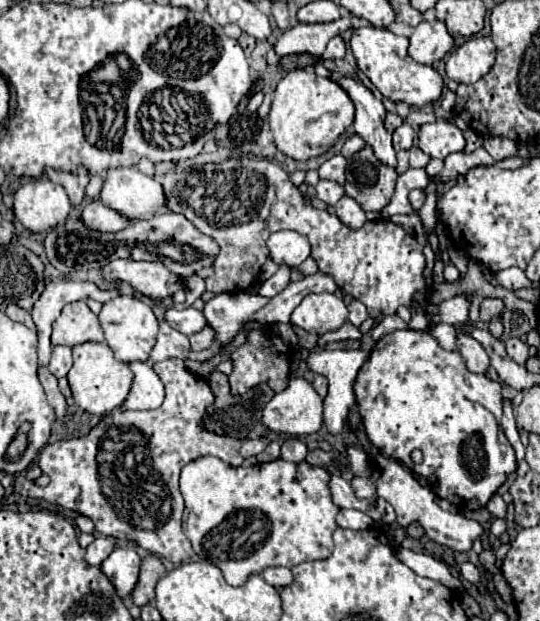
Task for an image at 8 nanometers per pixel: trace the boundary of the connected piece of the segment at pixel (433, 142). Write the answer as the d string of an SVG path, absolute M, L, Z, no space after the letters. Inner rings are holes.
M447 121L427 123L419 129L419 149L431 159L443 161L447 155L465 149L465 137L457 125Z

